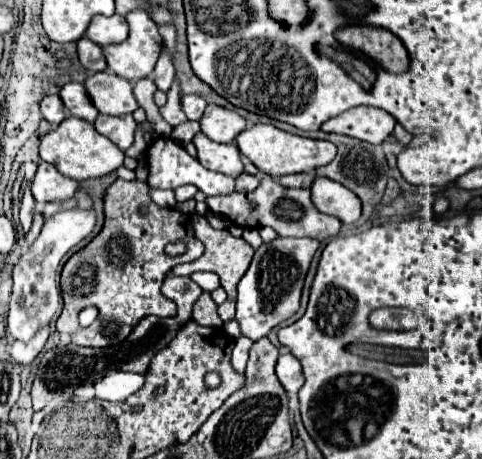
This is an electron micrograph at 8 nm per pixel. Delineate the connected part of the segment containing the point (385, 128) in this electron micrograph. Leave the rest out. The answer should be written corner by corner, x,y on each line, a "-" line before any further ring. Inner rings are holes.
353,107
321,125
321,129
327,133
357,137
375,145
385,141
393,133
393,127
395,119
377,107

